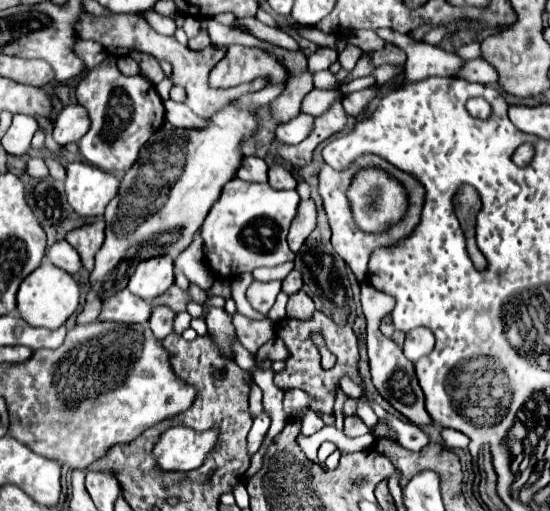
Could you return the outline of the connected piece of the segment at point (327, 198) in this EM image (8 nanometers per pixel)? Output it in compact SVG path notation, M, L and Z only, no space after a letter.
M364 153L360 155L350 167L346 167L344 171L336 171L332 169L328 163L322 163L320 167L320 173L318 173L318 193L322 197L322 203L324 203L324 211L328 215L328 221L330 221L330 227L332 227L332 247L334 251L348 263L348 267L352 269L352 261L364 261L364 257L370 261L370 255L380 249L378 243L388 243L388 233L384 235L366 235L362 233L356 225L354 225L354 219L352 219L352 213L350 213L350 207L348 207L348 199L346 199L346 187L350 185L350 179L352 175L360 169L360 167L368 167L368 165L376 165L376 167L382 167L384 171L392 173L394 177L398 173L402 173L400 169L394 169L394 165L388 165L388 161L384 161L382 157L378 155L372 155L372 153Z

